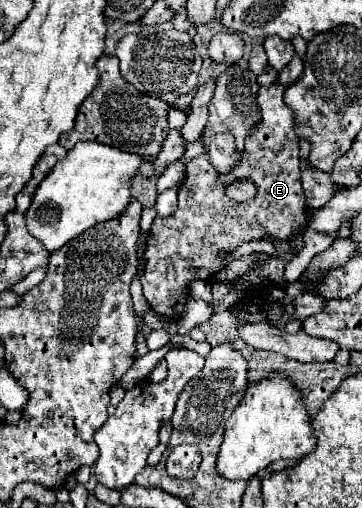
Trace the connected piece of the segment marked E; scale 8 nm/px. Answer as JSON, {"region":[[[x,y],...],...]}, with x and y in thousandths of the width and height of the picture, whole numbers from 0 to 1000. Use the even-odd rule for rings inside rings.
{"region":[[[751,165],[740,173],[718,173],[713,181],[713,209],[724,236],[696,264],[680,272],[680,291],[669,303],[663,323],[635,343],[602,343],[591,327],[575,319],[569,303],[541,307],[514,323],[514,350],[492,374],[492,413],[464,425],[431,425],[420,437],[414,461],[403,469],[403,504],[414,504],[414,516],[403,516],[398,543],[387,547],[398,583],[420,610],[453,626],[486,630],[497,614],[508,614],[508,602],[525,583],[525,555],[530,551],[586,551],[591,539],[602,539],[619,520],[613,504],[641,500],[663,480],[674,476],[713,476],[713,472],[785,472],[796,476],[807,465],[829,461],[851,445],[851,413],[845,394],[834,378],[834,354],[829,354],[829,311],[823,311],[823,268],[812,264],[812,224],[796,209],[785,209],[779,197],[785,169]],[[646,354],[696,354],[707,362],[707,386],[685,398],[652,398],[619,382],[619,370]]]}

